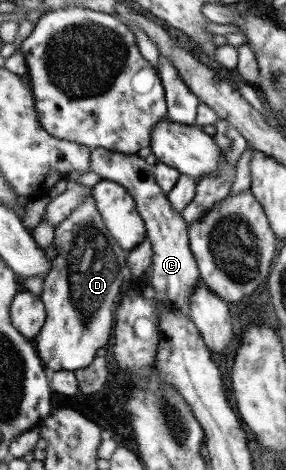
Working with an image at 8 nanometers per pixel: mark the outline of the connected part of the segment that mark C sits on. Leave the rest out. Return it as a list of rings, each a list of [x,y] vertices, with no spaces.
[[[93,147],[89,151],[89,171],[99,175],[102,180],[119,183],[135,201],[135,208],[142,218],[145,235],[151,250],[150,285],[154,290],[156,304],[166,309],[188,311],[188,297],[199,278],[199,272],[188,245],[187,225],[178,212],[171,209],[170,202],[155,182],[153,166],[144,162],[136,154],[123,154],[108,151],[103,147]]]

